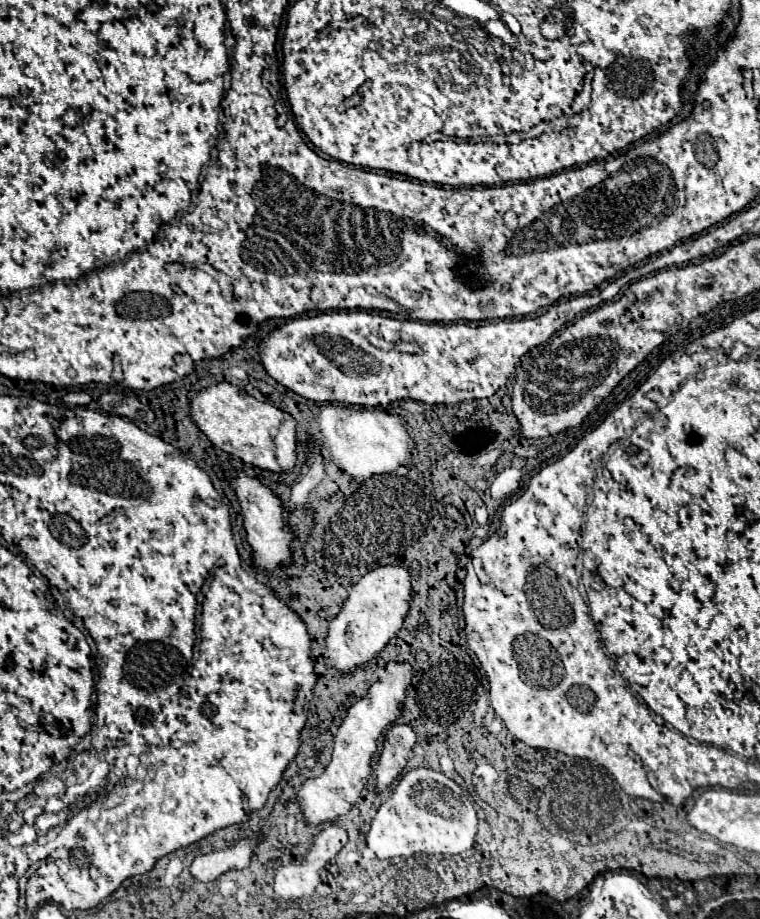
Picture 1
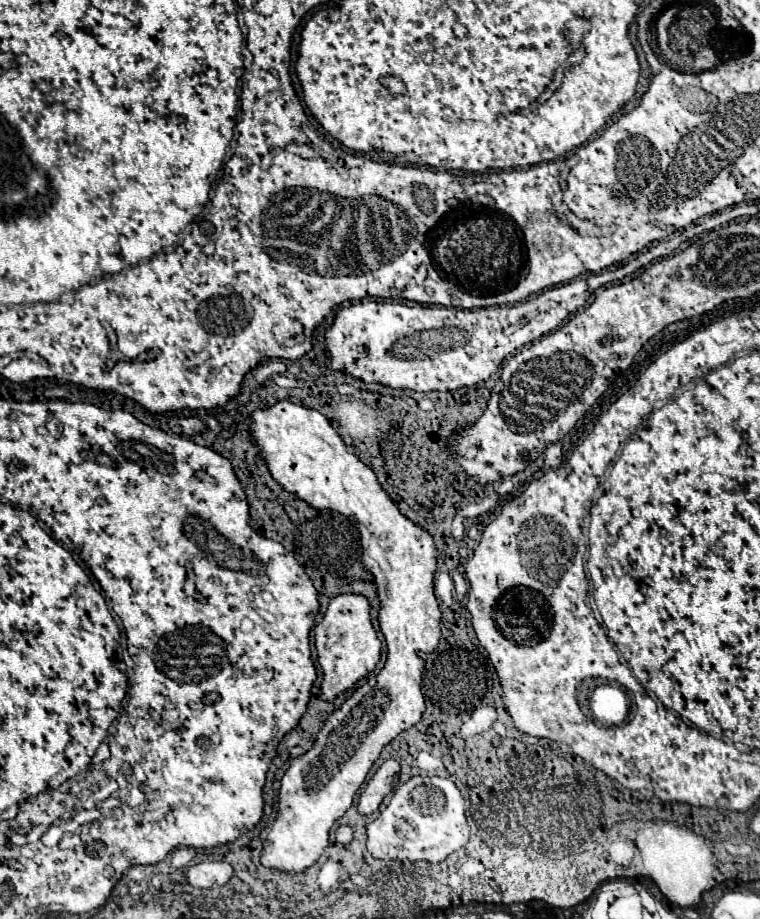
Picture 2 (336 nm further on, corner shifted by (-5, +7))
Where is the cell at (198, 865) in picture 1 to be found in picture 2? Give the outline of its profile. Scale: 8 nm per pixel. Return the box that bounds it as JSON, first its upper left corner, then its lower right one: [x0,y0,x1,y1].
[186,862,234,888]

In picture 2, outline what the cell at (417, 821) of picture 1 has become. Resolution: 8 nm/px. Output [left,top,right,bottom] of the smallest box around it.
[366,776,470,864]

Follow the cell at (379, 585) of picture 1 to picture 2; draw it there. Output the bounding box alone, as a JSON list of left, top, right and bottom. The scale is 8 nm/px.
[314,594,380,702]

